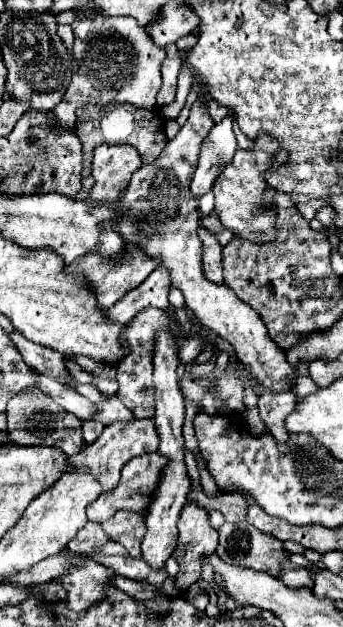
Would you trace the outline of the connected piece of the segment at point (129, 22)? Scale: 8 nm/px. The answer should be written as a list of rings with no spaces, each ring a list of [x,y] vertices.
[[[79,18],[73,24],[73,56],[77,60],[77,72],[65,92],[65,98],[53,110],[63,130],[75,128],[75,110],[87,102],[131,104],[135,108],[151,110],[155,106],[157,90],[161,88],[161,62],[165,50],[153,46],[145,28],[135,18]]]

